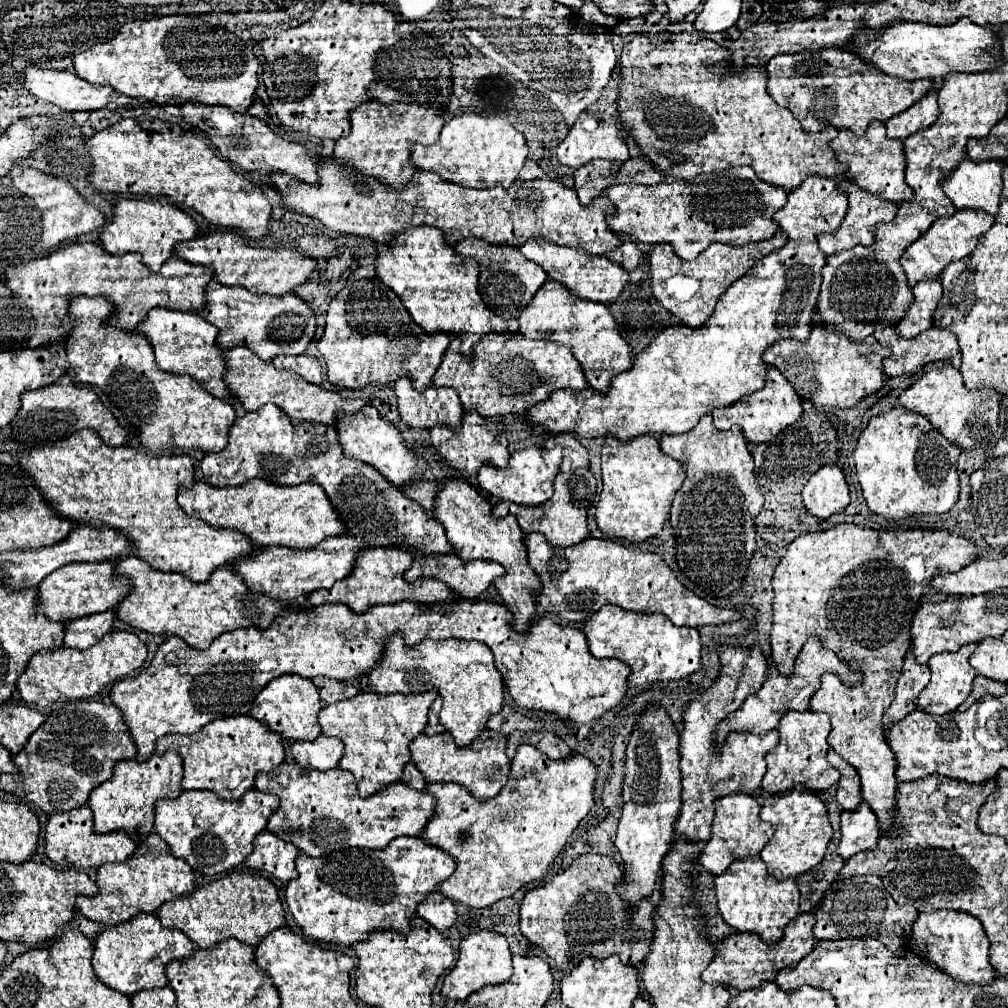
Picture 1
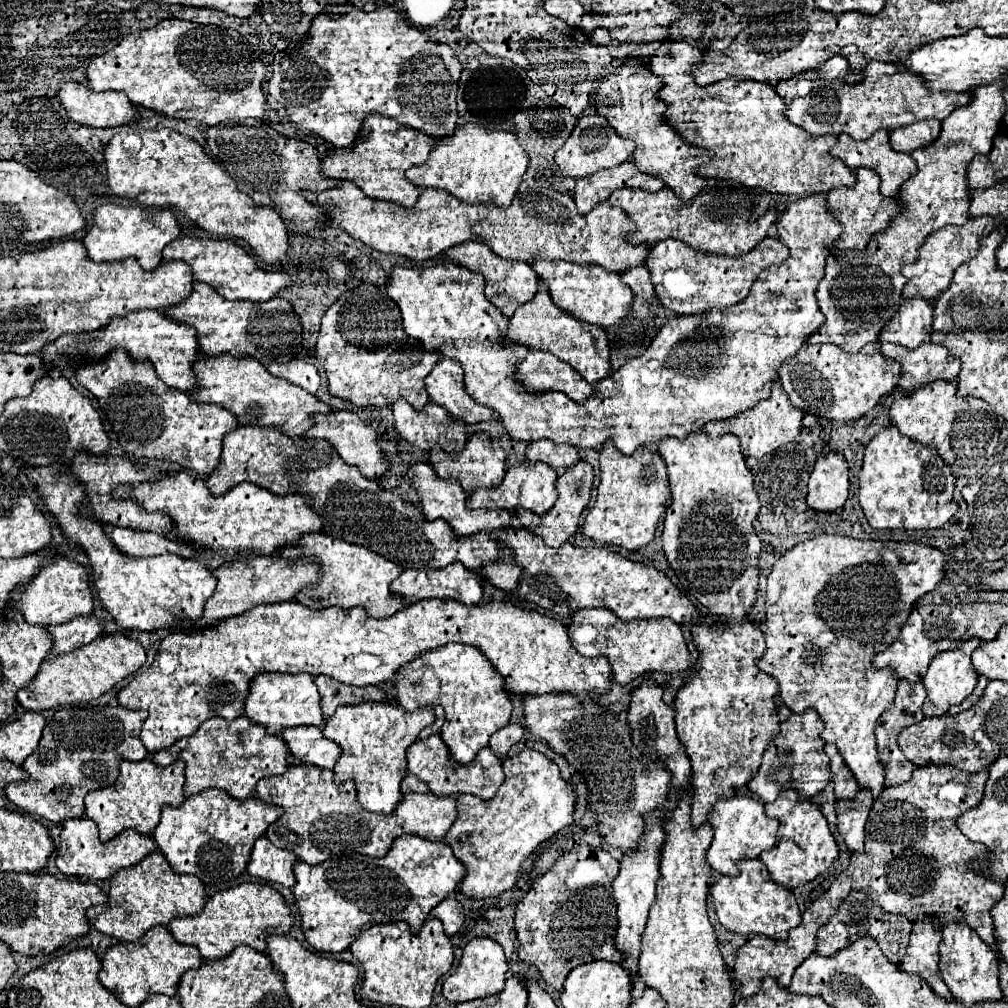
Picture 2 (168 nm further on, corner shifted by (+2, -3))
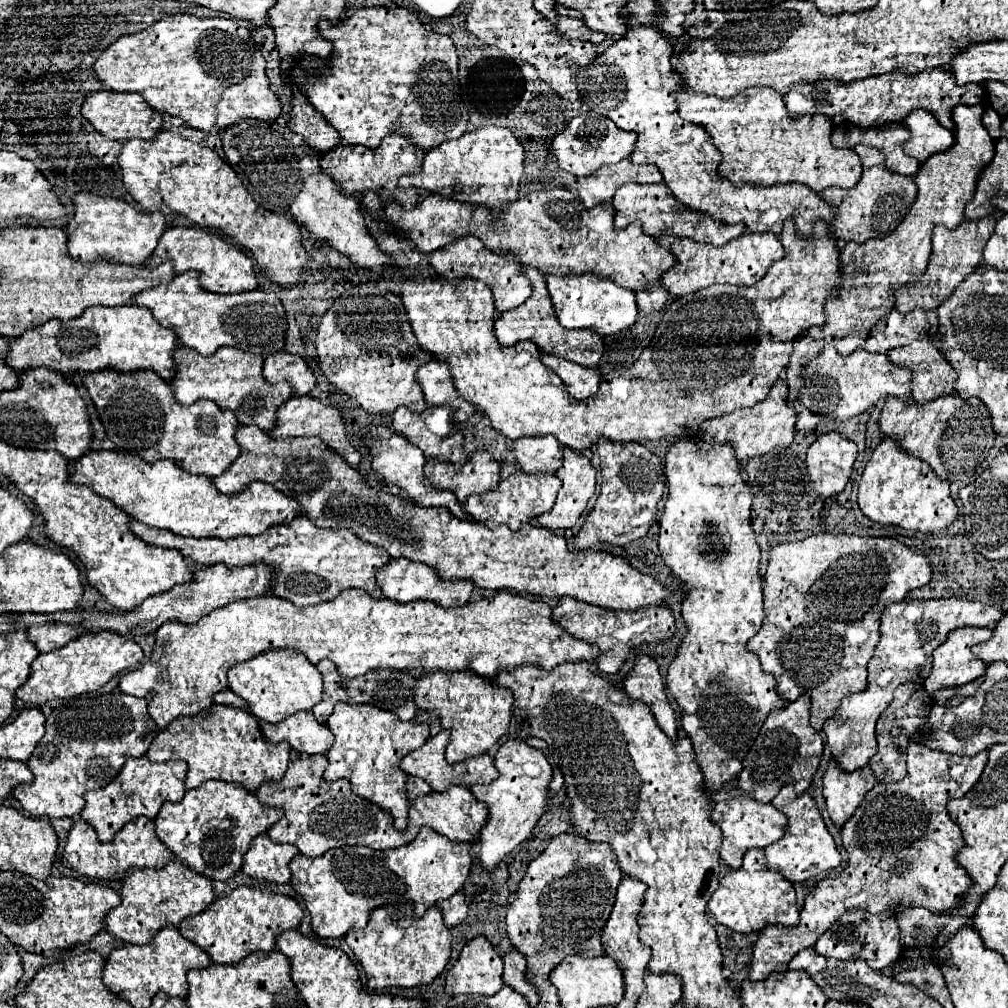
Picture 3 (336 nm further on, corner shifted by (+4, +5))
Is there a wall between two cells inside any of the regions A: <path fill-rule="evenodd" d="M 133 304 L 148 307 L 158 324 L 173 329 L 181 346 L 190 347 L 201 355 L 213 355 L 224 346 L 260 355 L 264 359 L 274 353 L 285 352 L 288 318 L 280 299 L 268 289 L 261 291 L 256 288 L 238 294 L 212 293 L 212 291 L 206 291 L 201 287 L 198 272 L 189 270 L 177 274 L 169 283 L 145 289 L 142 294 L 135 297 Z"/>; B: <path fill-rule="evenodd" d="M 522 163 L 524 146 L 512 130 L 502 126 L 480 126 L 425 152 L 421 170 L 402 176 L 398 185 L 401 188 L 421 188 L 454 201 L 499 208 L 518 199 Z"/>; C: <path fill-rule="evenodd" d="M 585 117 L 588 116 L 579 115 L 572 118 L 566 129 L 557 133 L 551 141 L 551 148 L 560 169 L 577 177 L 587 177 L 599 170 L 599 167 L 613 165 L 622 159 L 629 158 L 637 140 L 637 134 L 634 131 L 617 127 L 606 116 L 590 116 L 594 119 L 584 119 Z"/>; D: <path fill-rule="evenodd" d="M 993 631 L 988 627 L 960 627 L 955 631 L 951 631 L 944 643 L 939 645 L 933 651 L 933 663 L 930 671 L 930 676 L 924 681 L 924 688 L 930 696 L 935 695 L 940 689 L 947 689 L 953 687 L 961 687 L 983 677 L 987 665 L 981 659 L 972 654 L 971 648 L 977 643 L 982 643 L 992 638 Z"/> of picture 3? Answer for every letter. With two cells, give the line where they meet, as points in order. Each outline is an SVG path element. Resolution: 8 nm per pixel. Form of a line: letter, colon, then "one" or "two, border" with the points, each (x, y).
A: one
B: one
C: one
D: one

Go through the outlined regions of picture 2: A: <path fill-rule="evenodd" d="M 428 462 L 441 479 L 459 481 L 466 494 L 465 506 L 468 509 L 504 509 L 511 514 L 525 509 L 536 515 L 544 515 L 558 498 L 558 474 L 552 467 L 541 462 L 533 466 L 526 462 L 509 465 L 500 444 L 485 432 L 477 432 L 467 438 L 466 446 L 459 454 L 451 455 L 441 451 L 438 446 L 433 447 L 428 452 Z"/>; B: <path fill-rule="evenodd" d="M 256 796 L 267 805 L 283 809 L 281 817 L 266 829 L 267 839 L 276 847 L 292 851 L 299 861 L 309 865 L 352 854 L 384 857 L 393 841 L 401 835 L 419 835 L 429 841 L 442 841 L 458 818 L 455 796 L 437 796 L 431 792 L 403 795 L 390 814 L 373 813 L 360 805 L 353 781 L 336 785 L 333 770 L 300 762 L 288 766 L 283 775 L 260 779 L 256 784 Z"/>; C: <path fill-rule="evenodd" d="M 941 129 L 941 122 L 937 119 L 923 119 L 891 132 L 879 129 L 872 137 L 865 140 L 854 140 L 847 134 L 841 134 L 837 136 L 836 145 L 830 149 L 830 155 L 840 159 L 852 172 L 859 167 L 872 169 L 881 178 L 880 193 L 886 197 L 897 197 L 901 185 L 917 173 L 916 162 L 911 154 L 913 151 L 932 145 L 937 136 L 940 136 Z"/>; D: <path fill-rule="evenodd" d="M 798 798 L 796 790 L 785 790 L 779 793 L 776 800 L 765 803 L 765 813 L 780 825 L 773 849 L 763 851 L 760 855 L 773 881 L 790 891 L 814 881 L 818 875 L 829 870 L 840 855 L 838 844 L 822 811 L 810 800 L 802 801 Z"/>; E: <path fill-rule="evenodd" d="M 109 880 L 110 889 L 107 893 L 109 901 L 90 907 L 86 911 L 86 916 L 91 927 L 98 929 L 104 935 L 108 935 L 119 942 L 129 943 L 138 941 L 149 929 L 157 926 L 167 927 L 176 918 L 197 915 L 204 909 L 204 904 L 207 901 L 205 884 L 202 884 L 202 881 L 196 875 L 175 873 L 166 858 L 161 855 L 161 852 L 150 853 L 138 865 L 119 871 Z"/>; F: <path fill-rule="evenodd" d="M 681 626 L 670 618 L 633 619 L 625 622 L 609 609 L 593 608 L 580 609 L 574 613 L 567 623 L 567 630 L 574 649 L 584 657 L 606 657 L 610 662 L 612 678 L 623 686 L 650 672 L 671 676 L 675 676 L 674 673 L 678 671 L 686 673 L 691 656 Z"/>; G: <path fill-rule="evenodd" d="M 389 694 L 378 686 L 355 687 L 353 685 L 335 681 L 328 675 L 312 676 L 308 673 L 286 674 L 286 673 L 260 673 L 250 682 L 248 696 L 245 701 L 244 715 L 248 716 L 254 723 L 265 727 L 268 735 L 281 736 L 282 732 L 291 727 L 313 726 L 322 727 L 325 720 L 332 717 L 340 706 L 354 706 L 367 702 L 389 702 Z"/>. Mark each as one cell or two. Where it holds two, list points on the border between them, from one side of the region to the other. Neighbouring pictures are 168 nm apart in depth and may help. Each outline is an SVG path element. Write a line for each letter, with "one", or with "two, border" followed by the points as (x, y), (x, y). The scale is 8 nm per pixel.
A: two, border (508, 464), (504, 476), (497, 486), (476, 488), (466, 495)
B: one
C: two, border (889, 132), (888, 143), (896, 150), (910, 155)
D: one
E: one
F: one
G: two, border (315, 676), (313, 680), (320, 695), (320, 708), (326, 718)

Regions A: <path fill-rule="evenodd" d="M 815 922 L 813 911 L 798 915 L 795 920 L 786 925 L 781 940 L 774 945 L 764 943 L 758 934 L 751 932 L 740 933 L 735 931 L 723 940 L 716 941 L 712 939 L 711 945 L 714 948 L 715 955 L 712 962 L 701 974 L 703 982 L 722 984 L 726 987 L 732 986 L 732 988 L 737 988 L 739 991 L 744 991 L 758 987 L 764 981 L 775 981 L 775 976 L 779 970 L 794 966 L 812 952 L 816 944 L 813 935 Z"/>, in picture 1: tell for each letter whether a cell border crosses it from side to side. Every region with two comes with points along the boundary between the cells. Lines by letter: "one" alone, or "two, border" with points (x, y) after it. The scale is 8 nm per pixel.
A: one

